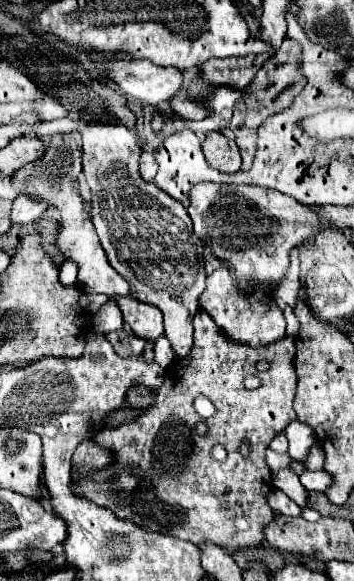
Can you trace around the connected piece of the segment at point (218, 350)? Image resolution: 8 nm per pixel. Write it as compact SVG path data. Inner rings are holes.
M199 311L199 313L195 315L193 327L195 327L195 335L193 335L195 343L193 343L193 349L191 349L191 363L189 363L187 367L179 367L179 363L175 363L175 365L173 365L175 369L169 369L169 371L165 373L165 385L163 385L159 391L155 391L155 395L157 395L155 405L153 405L151 409L143 411L143 415L141 415L139 419L135 419L133 423L127 423L127 425L119 425L119 427L115 427L115 429L113 429L113 427L105 427L105 429L101 429L101 431L97 433L97 437L95 437L93 441L95 441L99 447L103 447L103 449L107 449L107 451L113 453L113 463L111 463L109 467L101 469L101 471L95 471L95 473L89 473L89 475L81 477L75 485L71 483L71 491L73 491L77 497L91 499L95 505L113 511L119 519L133 521L137 527L141 527L141 529L145 529L145 531L159 531L159 533L163 533L163 535L173 535L173 537L177 537L177 539L191 541L191 543L201 543L201 541L209 539L209 541L221 545L227 553L231 553L231 551L235 551L235 549L239 549L239 547L261 545L261 543L263 543L263 527L265 527L267 523L271 523L271 519L273 519L273 511L271 511L271 507L269 507L269 503L267 503L267 493L269 493L271 487L273 487L273 475L271 475L271 471L269 471L269 467L267 467L267 463L265 463L265 451L267 451L271 439L273 439L275 435L279 435L279 433L295 419L295 411L293 411L293 397L295 397L295 387L297 387L297 375L295 375L295 367L293 367L295 343L293 343L291 337L283 337L279 343L273 343L271 347L259 347L259 349L239 347L237 343L231 343L229 339L223 339L223 333L219 333L219 327L215 327L215 323L211 323L211 319L207 319L207 315L203 315L203 311ZM247 375L259 377L259 379L263 381L263 385L261 385L259 389L253 389L253 391L245 389L245 383L243 383L243 381L245 381ZM197 395L205 395L205 397L215 405L215 415L209 417L209 419L203 419L205 425L209 427L209 431L207 431L205 437L199 437L199 435L195 433L195 423L201 421L201 417L199 417L199 415L195 413L195 409L193 409L193 399L195 399ZM243 439L249 439L249 441L251 441L251 455L249 455L249 459L243 459L243 457L239 455L239 445L241 445ZM217 443L221 443L221 445L227 449L227 459L225 459L225 461L217 461L217 459L211 457L211 447L217 445Z

